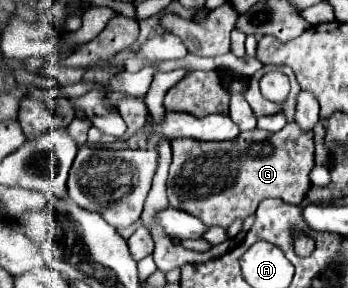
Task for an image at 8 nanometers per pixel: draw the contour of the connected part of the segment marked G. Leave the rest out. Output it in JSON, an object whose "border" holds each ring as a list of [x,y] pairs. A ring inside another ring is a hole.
{"border":[[[287,123],[281,131],[269,133],[251,129],[239,133],[231,141],[195,141],[173,139],[173,163],[167,177],[169,205],[197,219],[205,225],[229,227],[237,217],[255,213],[263,199],[281,199],[285,203],[301,203],[309,193],[309,173],[315,167],[313,135],[301,133],[297,123]]]}

